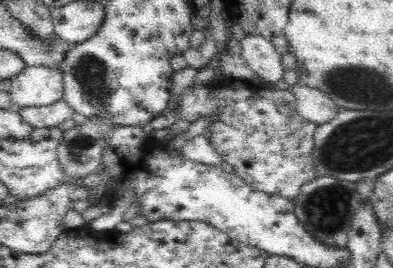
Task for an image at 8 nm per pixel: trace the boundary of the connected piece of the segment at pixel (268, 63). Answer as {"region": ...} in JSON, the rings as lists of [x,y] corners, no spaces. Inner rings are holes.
{"region":[[[244,34],[239,39],[240,55],[247,66],[266,82],[282,82],[284,67],[281,65],[281,55],[260,34]]]}

